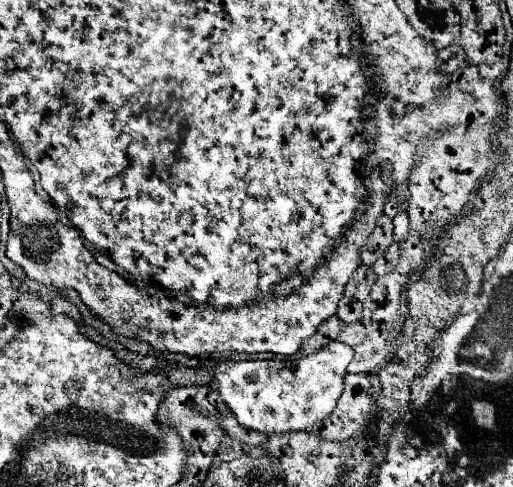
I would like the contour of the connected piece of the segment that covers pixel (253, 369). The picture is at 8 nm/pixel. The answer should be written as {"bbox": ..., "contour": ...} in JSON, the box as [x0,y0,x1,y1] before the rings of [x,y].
{"bbox":[204,341,352,435],"contour":[[[330,341],[316,353],[296,361],[224,361],[214,367],[206,363],[204,369],[214,373],[214,381],[222,399],[242,427],[272,435],[308,431],[314,423],[320,423],[324,417],[328,417],[342,393],[346,367],[352,357],[352,347],[340,341]]]}

